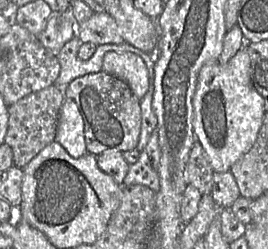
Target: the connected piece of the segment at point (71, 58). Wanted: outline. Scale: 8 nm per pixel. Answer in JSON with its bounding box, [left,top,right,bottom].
[54,35,155,90]

